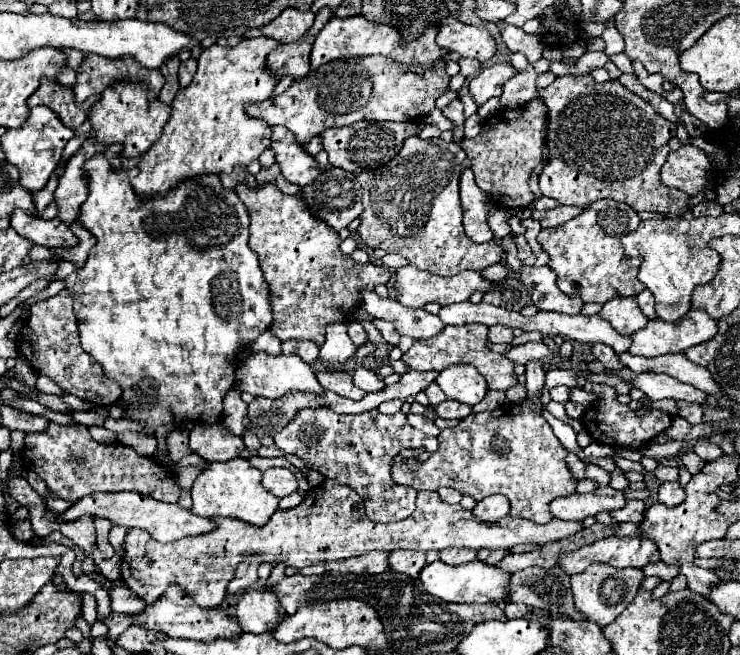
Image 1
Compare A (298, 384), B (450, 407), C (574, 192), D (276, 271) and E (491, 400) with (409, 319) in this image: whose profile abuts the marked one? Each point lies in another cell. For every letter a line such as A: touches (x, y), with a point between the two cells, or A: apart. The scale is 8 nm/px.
A: apart
B: apart
C: apart
D: touches (360, 294)
E: apart

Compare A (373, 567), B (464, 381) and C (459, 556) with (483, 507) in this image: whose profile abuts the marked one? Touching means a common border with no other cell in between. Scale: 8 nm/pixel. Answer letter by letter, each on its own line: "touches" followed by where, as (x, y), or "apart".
A: apart
B: apart
C: apart

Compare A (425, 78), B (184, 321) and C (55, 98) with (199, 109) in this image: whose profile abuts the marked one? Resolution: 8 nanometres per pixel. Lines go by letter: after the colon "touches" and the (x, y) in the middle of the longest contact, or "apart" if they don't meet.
A: touches (254, 116)
B: touches (159, 193)
C: apart

